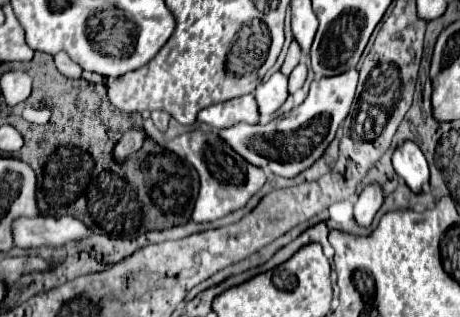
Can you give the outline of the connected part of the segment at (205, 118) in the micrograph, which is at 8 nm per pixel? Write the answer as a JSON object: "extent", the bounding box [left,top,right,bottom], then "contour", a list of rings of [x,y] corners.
{"extent":[197,95,257,129],"contour":[[[241,95],[223,103],[215,103],[211,107],[205,107],[197,113],[197,121],[211,127],[211,129],[221,129],[221,127],[231,127],[233,123],[257,123],[257,105],[253,95]]]}

